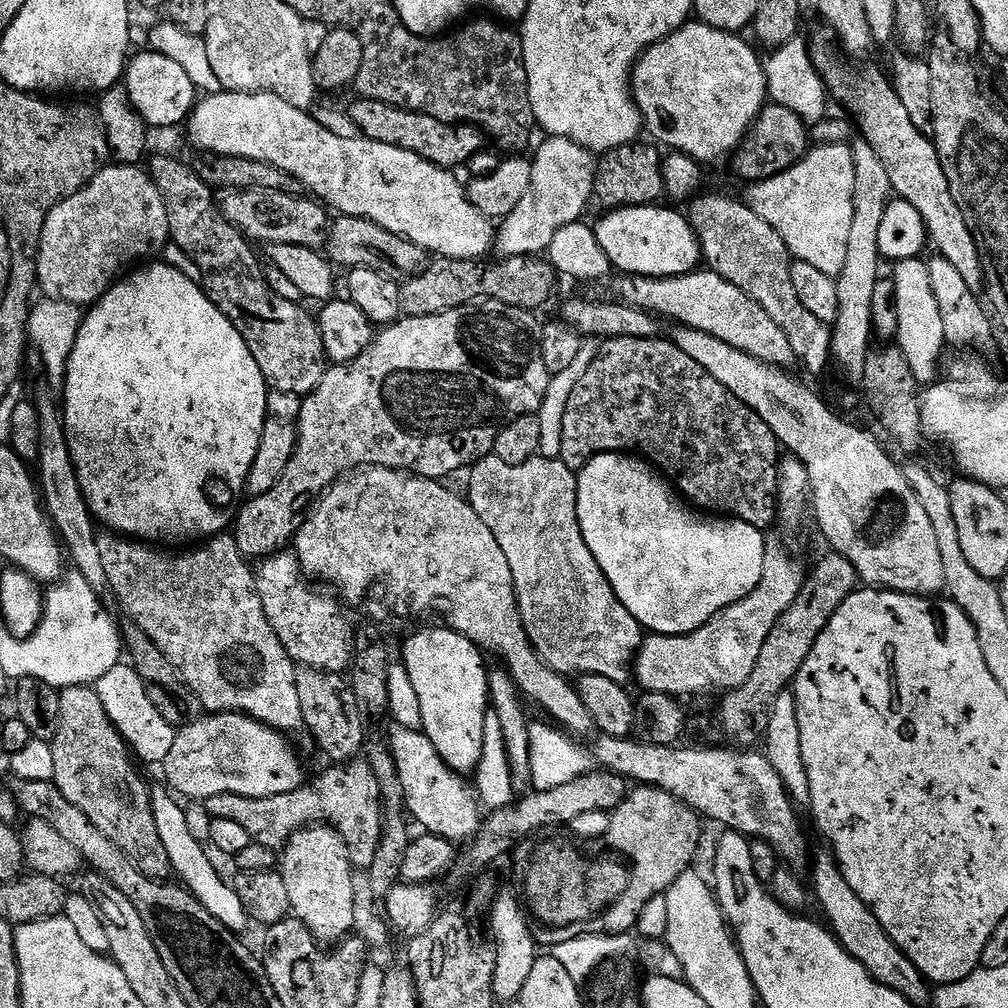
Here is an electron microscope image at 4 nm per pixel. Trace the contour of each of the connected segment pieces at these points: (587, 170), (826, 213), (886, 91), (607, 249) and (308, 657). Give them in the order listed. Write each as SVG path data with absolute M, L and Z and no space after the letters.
M547 137L544 140L531 159L529 187L514 210L503 217L497 227L494 248L501 257L545 253L558 230L584 216L582 214L595 191L598 167L595 155L570 139Z
M816 150L809 151L808 155L795 164L789 172L778 174L769 180L757 180L749 183L746 203L748 207L766 222L782 238L789 253L802 262L810 262L810 266L822 270L822 274L837 277L846 260L846 242L850 238L850 222L852 221L852 187L854 178L850 174L844 176L820 176L819 168L824 164L822 157Z
M824 32L813 34L808 44L808 52L812 56L814 66L820 71L820 77L824 79L824 87L828 89L831 99L835 103L837 100L838 103L844 104L845 110L856 119L856 124L860 127L859 135L872 147L882 166L886 166L892 192L899 199L910 202L914 210L918 210L928 232L931 247L936 247L938 255L946 258L946 262L950 262L950 266L954 266L954 270L962 274L966 286L973 290L979 289L982 284L980 255L970 228L962 218L962 210L958 210L950 194L950 186L946 182L946 174L942 170L935 143L920 128L914 126L914 122L910 122L910 114L906 114L889 77L885 73L883 76L876 68L851 72L840 61L841 53L830 39L829 33Z
M645 206L642 208L618 208L603 213L600 221L594 224L599 246L609 259L611 267L620 274L630 276L653 276L660 280L664 276L684 276L687 272L697 271L701 263L700 243L692 232L687 215L671 212L661 206Z
M281 550L274 556L261 559L259 564L255 574L256 589L262 598L262 610L266 610L266 618L270 626L274 626L274 634L278 634L286 654L290 654L290 658L295 660L297 665L305 668L343 673L351 665L354 655L354 628L352 632L352 624L344 613L345 605L331 591L317 586L305 576L300 568L300 560L291 551Z

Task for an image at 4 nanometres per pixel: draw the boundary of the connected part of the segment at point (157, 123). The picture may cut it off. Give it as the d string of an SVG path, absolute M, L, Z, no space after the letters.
M144 50L129 59L122 77L124 89L130 94L134 110L147 122L149 129L183 125L198 103L198 89L180 63L166 54Z

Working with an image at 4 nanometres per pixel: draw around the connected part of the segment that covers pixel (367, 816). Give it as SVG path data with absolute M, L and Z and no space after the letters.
M357 758L343 766L332 766L329 772L324 772L312 788L301 786L293 792L278 794L270 798L246 798L238 794L214 794L214 798L203 801L203 805L212 816L213 820L227 818L229 822L238 822L250 830L255 843L273 850L283 849L291 838L293 832L299 831L305 826L316 826L323 822L327 827L335 828L336 832L344 839L348 848L348 859L352 861L352 867L356 870L366 870L374 862L374 854L380 845L380 829L384 827L382 815L382 789L380 780L376 777L376 771L367 759Z

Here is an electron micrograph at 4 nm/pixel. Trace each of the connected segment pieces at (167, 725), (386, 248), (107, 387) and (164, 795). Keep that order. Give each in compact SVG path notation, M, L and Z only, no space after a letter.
M121 662L112 670L106 670L106 674L102 674L94 687L98 698L102 698L106 714L124 737L124 743L134 753L135 759L145 760L146 763L156 766L163 765L164 759L170 754L170 746L174 746L177 729L170 722L166 722L166 718L162 718L158 710L154 710L154 702L150 702L142 678L132 669L131 663Z
M337 215L331 221L326 233L326 255L333 265L341 264L344 270L369 268L393 278L399 277L399 272L404 278L415 276L426 264L423 248L419 248L414 242L403 240L398 234L390 234L374 222L359 220L356 216Z
M148 262L129 271L105 292L101 300L97 300L84 312L84 321L78 330L78 338L74 342L74 350L70 354L64 375L62 389L64 433L68 439L70 458L74 462L74 470L78 474L78 482L82 486L82 494L86 498L88 509L103 527L104 524L108 527L105 529L121 537L135 538L141 542L196 539L199 541L201 538L221 535L227 529L224 527L227 524L229 527L236 519L238 505L248 486L250 466L254 466L254 458L258 454L264 422L269 419L270 389L257 362L254 362L254 354L250 354L250 346L246 346L242 334L238 334L230 318L226 318L226 314L222 314L222 310L218 310L218 306L210 302L203 287L193 277L192 281L187 271L176 268L173 264L152 263L156 262Z
M164 786L153 787L150 795L154 826L158 826L158 838L162 838L162 846L166 846L166 858L170 858L175 879L196 897L196 901L203 908L210 910L210 914L214 914L218 922L222 922L224 929L237 934L243 933L243 928L250 924L250 917L242 906L242 898L238 898L235 887L230 886L229 881L227 884L220 877L219 870L212 865L212 860L208 857L209 849L189 833L185 809L176 805L177 797L170 794L169 789Z

